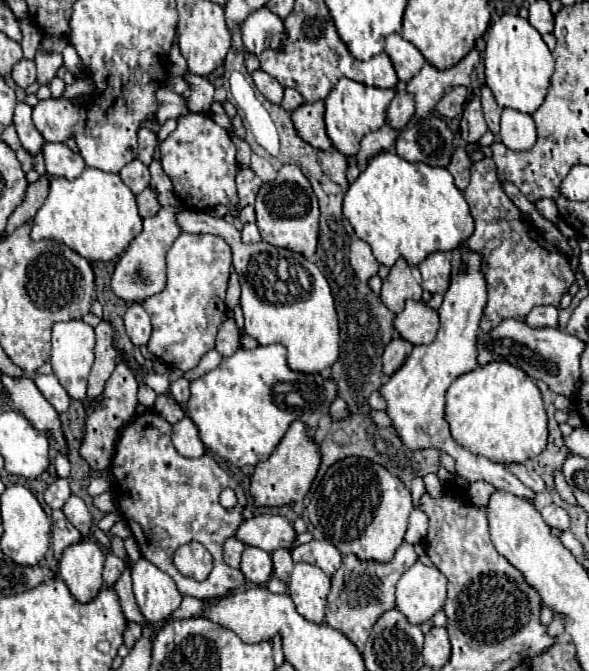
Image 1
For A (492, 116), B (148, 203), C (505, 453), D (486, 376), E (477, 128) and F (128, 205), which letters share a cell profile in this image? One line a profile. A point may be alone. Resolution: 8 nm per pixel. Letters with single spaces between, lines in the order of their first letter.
A
B
C D
E
F

